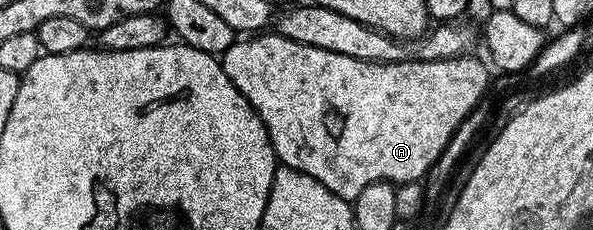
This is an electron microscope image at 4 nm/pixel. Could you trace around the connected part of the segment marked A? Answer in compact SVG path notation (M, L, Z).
M278 33L267 34L240 38L224 51L221 62L225 73L261 117L276 160L282 166L309 173L325 189L348 201L353 201L365 185L377 181L396 185L420 182L422 175L434 168L467 115L485 99L489 67L482 58L471 59L470 54L458 59L411 57L401 63L370 63L301 45Z

